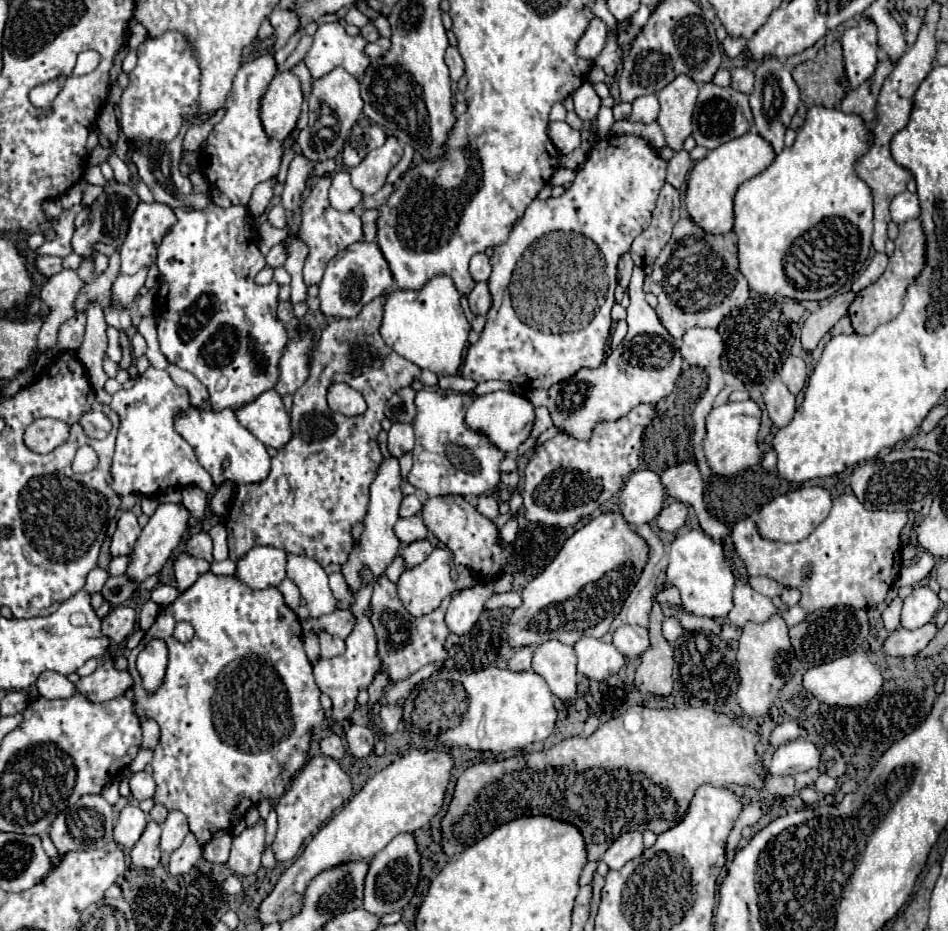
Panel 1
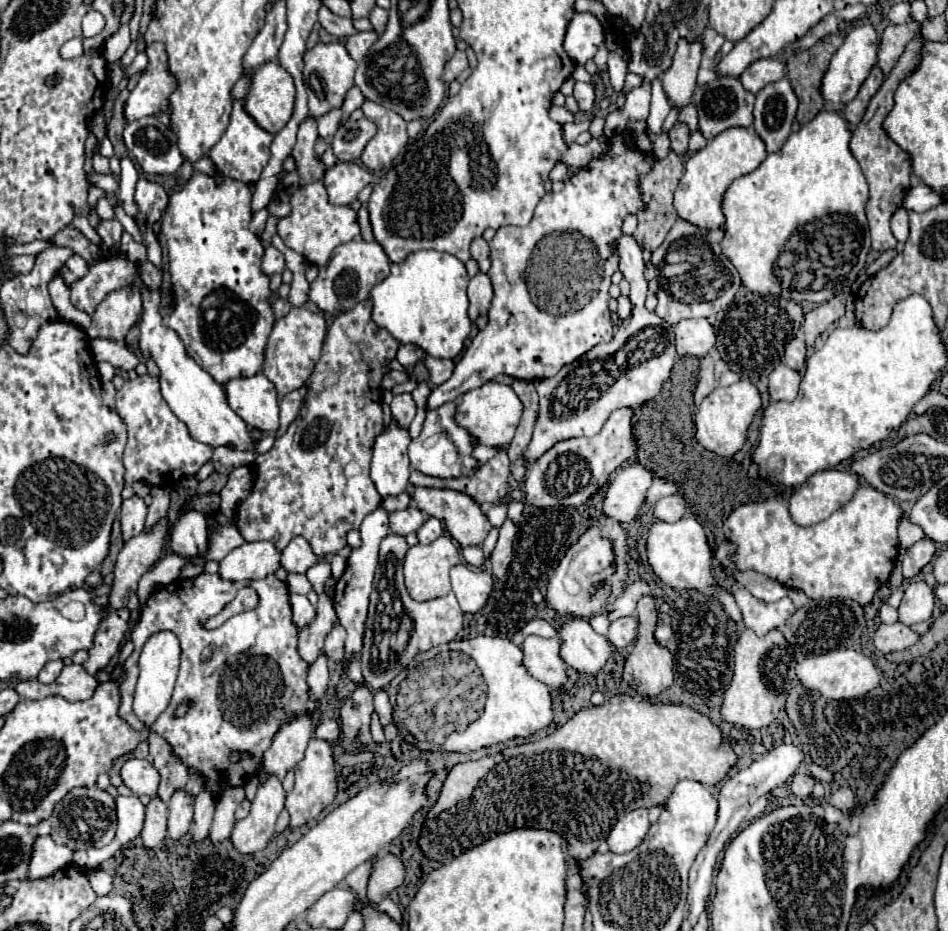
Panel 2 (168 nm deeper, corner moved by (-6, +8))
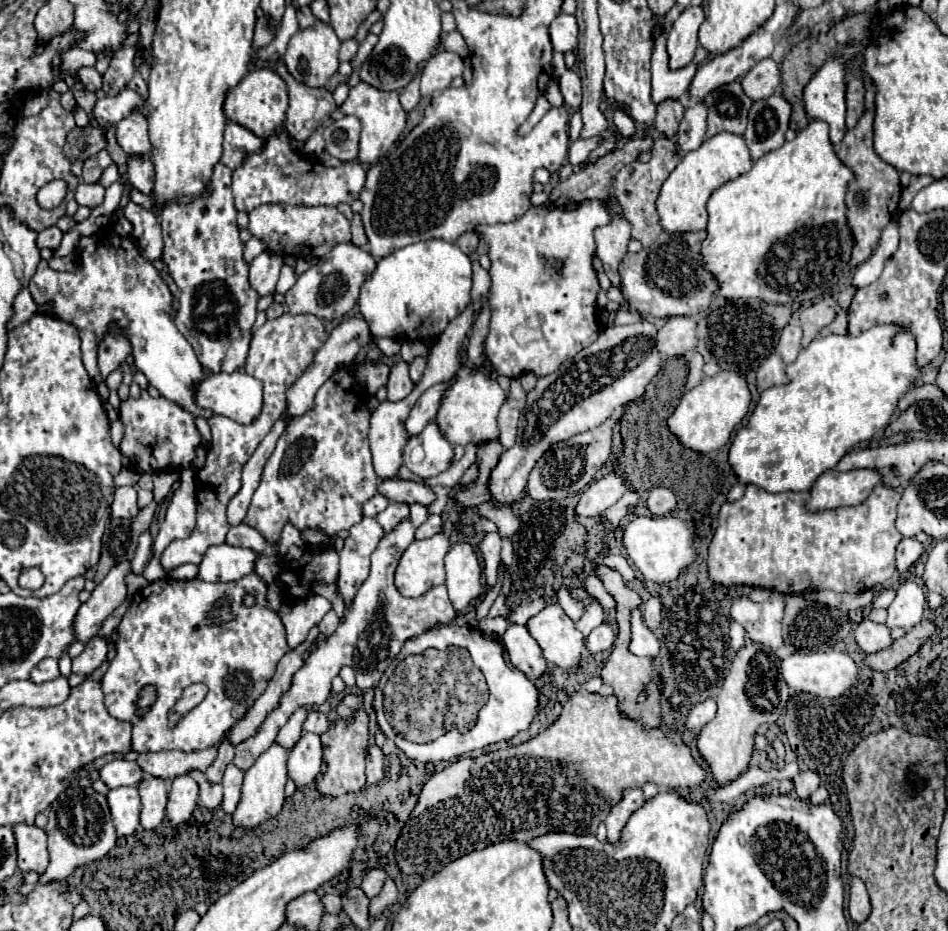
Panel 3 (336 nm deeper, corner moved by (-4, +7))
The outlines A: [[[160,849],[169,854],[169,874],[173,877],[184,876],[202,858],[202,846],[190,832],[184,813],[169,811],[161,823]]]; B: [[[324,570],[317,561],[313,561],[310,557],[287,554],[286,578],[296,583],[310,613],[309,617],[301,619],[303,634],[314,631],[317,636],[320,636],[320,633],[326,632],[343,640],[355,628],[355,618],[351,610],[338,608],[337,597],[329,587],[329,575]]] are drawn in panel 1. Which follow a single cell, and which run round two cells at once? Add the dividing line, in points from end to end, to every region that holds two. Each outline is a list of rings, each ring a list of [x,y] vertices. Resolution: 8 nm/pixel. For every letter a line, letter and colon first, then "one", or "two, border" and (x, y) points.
A: two, border (189, 831), (181, 843), (169, 854)
B: two, border (337, 608), (325, 615), (310, 616)

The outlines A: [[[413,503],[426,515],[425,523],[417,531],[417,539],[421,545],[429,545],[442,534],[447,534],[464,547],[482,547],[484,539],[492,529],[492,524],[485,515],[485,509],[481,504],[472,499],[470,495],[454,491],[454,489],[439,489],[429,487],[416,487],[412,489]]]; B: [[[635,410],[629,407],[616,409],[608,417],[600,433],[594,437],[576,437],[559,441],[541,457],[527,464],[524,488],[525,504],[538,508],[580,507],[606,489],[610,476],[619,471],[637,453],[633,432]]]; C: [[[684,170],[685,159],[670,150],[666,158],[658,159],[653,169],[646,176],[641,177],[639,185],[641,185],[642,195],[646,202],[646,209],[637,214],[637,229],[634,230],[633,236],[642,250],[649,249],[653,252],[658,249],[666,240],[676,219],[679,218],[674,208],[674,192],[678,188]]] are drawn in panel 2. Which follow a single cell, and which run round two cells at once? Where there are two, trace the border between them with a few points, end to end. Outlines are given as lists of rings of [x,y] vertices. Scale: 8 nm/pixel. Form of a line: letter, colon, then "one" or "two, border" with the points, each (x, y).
A: two, border (426, 517), (435, 516), (442, 522), (446, 532)
B: one
C: one

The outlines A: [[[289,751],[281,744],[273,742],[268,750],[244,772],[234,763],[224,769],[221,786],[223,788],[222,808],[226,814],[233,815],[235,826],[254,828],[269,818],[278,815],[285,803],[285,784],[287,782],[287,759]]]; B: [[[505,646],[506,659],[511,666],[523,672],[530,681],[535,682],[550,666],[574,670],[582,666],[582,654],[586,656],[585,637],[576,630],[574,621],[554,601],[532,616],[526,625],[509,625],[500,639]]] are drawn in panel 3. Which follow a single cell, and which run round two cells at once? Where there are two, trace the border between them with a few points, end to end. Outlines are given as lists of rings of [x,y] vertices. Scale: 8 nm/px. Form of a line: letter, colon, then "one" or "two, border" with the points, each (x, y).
A: two, border (244, 772), (240, 783), (239, 799), (236, 802), (233, 814)
B: two, border (526, 625), (528, 633), (536, 642), (549, 666)

